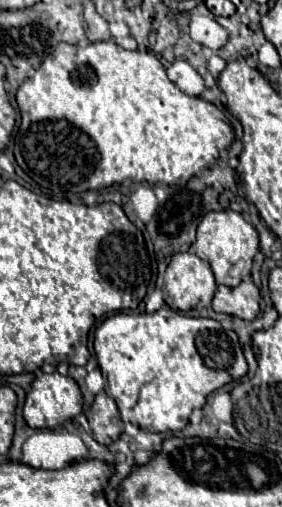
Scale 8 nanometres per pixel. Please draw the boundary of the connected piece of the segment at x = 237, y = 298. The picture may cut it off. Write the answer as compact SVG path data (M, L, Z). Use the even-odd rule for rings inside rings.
M244 278L234 288L218 286L212 308L214 312L224 312L242 320L254 320L260 312L260 292L250 278Z

